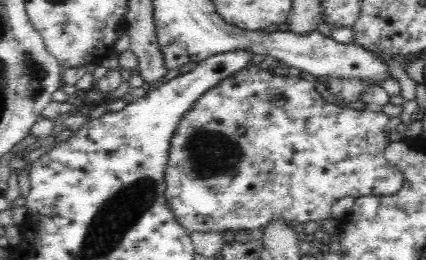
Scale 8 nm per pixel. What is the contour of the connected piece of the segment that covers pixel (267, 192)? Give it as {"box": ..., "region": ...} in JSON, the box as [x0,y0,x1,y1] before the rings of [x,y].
{"box":[164,64,403,233],"region":[[[249,64],[245,69],[234,71],[230,77],[225,77],[215,86],[209,87],[202,95],[192,102],[191,108],[183,113],[175,134],[172,135],[170,147],[167,153],[167,165],[164,168],[164,181],[166,183],[165,198],[167,206],[174,212],[174,218],[179,224],[192,233],[238,233],[254,229],[262,229],[274,218],[283,218],[290,224],[302,225],[308,221],[324,221],[331,216],[330,207],[344,197],[360,198],[367,195],[376,197],[392,195],[400,189],[403,175],[399,167],[390,163],[385,158],[386,134],[384,130],[388,127],[390,118],[384,112],[374,112],[368,109],[354,110],[353,108],[340,108],[336,104],[328,104],[314,89],[313,83],[301,78],[300,75],[280,76],[270,73],[268,70],[260,69],[255,64]]]}

